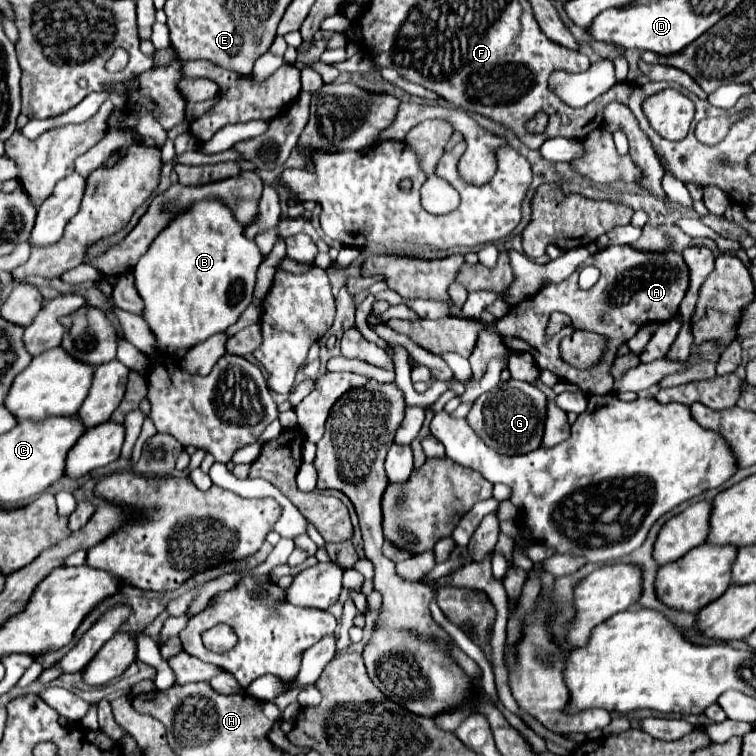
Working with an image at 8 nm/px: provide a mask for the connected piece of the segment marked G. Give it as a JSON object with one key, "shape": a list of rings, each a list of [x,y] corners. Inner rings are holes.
{"shape":[[[508,379],[498,383],[492,391],[480,395],[474,401],[466,421],[488,447],[500,451],[502,455],[524,455],[536,451],[542,443],[546,421],[546,395],[532,383]]]}

